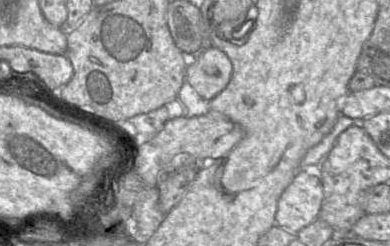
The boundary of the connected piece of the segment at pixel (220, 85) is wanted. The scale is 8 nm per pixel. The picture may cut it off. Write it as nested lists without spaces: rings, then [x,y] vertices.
[[[206,45],[194,57],[189,57],[186,82],[206,100],[213,99],[228,85],[232,75],[232,63],[220,49]]]

